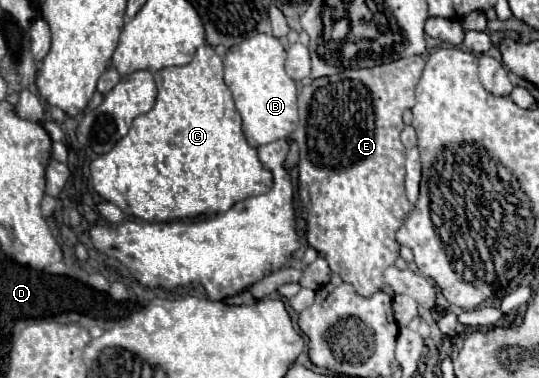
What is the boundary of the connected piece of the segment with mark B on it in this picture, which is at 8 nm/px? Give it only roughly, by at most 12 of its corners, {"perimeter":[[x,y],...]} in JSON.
{"perimeter":[[274,35],[228,49],[224,81],[252,147],[298,127]]}

